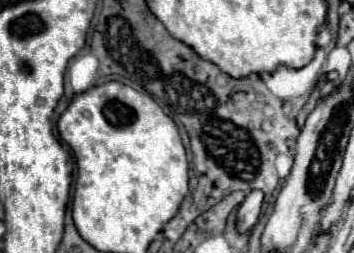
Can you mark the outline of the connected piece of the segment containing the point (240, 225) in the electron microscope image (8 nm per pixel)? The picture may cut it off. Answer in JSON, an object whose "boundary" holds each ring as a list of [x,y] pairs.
{"boundary":[[[253,190],[245,198],[245,202],[241,204],[241,208],[237,212],[237,230],[241,234],[251,232],[251,228],[257,224],[259,214],[261,214],[261,202],[263,202],[263,192],[261,190]]]}

